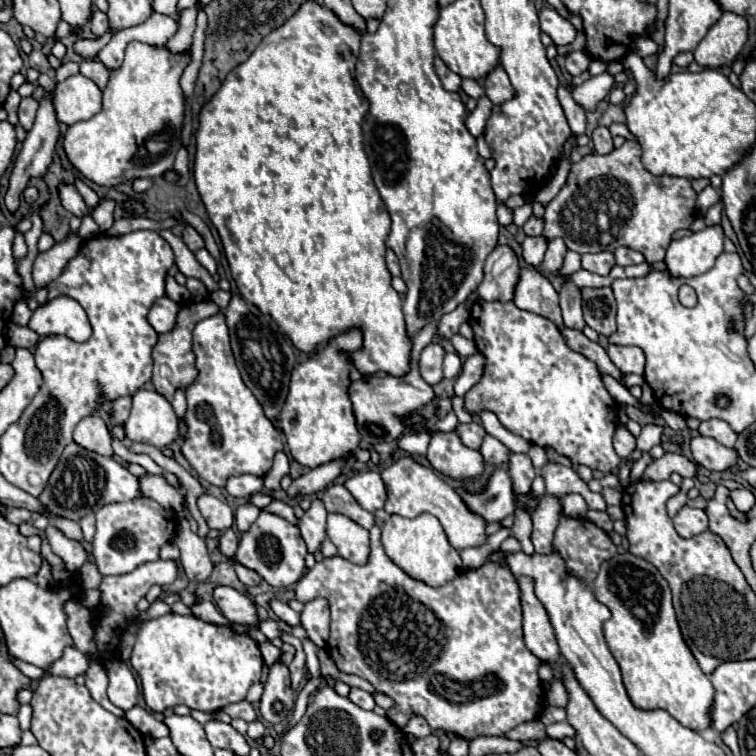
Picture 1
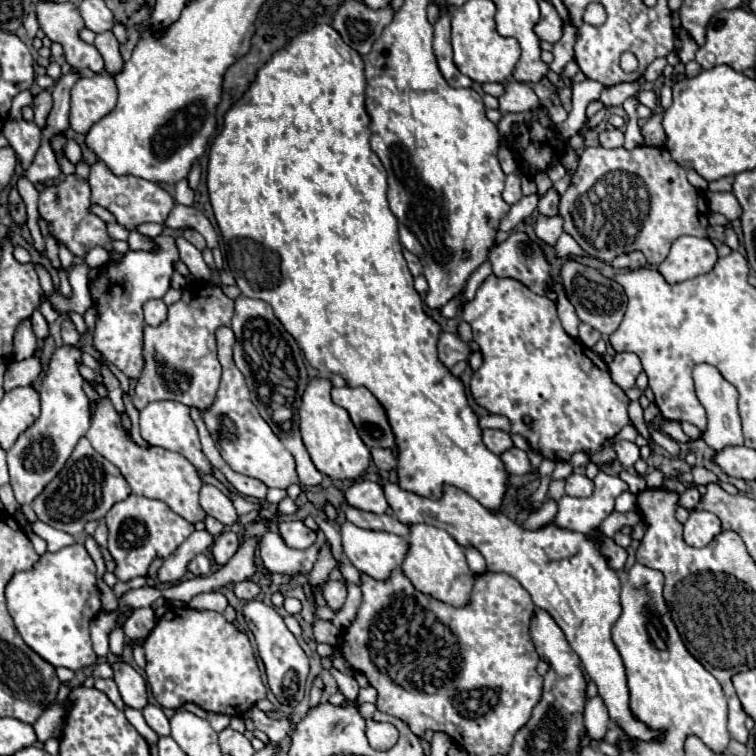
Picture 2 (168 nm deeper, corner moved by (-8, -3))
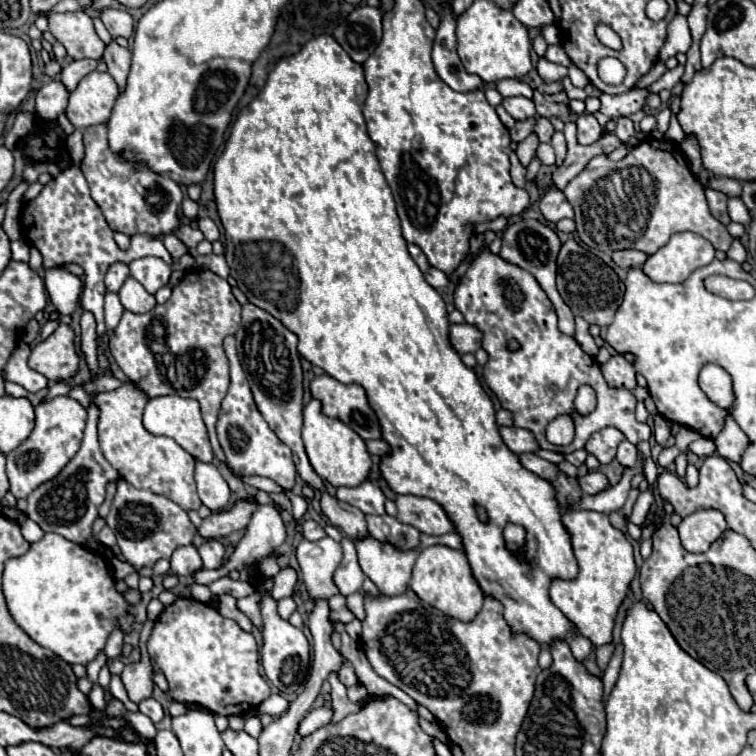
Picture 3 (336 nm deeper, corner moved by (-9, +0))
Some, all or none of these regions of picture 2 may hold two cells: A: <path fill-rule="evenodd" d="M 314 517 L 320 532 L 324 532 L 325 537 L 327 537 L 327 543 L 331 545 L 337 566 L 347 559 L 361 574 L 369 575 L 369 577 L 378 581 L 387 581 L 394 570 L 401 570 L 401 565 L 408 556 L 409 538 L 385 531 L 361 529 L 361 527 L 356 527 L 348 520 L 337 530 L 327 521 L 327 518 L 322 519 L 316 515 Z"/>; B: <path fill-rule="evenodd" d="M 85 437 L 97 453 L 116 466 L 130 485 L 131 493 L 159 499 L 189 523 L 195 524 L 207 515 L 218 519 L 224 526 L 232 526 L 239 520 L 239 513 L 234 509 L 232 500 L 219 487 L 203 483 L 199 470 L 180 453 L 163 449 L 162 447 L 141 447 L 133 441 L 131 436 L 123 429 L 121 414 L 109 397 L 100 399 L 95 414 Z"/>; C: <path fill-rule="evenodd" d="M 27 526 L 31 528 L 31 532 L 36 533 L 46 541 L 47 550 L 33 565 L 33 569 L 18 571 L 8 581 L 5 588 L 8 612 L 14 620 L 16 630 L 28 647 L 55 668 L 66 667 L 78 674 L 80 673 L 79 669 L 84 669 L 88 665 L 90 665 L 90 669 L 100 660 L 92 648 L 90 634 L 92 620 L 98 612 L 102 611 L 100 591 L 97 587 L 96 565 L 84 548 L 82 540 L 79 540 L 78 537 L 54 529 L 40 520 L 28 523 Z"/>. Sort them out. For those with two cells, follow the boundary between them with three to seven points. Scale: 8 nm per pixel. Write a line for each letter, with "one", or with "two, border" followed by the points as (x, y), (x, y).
A: two, border (339, 530), (342, 554), (346, 558)
B: two, border (203, 483), (198, 492), (198, 502), (207, 514)
C: two, border (78, 539), (75, 543), (63, 546), (57, 550), (47, 550)

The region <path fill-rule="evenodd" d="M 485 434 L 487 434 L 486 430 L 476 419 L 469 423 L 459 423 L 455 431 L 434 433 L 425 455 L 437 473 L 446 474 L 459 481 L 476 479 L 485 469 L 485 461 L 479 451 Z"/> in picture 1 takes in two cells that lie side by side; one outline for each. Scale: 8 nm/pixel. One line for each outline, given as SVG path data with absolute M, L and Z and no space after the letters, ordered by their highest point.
M476 419L469 423L459 423L455 432L458 434L462 444L473 450L479 450L484 435L487 434L481 423Z
M455 431L434 433L427 448L425 455L437 473L461 481L476 479L484 472L480 451L464 446Z

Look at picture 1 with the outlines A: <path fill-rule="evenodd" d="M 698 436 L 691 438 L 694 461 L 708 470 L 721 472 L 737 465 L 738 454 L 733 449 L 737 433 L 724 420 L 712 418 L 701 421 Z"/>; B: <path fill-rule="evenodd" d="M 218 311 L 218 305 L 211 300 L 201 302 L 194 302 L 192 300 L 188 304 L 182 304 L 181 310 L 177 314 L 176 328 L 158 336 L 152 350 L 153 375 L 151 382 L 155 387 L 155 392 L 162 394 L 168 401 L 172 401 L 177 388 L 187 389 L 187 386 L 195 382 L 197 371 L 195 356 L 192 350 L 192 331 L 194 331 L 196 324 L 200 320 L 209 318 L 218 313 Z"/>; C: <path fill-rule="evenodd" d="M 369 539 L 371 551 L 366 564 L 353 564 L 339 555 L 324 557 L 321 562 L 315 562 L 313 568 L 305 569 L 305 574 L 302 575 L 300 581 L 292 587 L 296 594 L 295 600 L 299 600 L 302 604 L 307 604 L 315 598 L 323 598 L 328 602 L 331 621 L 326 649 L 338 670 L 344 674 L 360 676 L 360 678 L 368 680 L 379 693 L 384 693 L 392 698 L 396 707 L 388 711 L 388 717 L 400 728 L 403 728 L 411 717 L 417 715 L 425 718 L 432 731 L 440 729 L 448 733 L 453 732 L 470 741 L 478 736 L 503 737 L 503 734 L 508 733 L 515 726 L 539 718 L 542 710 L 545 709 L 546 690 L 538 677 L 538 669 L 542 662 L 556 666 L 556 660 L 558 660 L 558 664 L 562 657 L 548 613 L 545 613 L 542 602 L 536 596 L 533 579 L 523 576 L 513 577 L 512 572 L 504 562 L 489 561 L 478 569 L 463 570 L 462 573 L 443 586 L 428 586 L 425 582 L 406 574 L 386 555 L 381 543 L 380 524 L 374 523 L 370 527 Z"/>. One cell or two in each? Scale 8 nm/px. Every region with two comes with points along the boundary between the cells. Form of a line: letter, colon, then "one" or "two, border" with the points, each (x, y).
A: two, border (698, 433), (713, 437), (732, 449)
B: one
C: two, border (515, 577), (522, 613), (522, 639), (525, 645), (541, 662)

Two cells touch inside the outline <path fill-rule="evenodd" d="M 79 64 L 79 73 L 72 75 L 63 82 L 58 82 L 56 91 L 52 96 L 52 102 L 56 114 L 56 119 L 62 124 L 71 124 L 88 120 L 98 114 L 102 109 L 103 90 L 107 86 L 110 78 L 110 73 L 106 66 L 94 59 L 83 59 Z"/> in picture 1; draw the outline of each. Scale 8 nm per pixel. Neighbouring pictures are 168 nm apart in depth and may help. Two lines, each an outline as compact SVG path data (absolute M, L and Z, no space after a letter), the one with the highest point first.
M83 59L81 61L81 64L79 64L79 73L95 82L101 91L105 90L111 71L106 69L106 66L102 62L99 62L99 60Z
M83 74L58 82L55 90L52 102L56 119L68 127L92 118L102 109L103 91Z

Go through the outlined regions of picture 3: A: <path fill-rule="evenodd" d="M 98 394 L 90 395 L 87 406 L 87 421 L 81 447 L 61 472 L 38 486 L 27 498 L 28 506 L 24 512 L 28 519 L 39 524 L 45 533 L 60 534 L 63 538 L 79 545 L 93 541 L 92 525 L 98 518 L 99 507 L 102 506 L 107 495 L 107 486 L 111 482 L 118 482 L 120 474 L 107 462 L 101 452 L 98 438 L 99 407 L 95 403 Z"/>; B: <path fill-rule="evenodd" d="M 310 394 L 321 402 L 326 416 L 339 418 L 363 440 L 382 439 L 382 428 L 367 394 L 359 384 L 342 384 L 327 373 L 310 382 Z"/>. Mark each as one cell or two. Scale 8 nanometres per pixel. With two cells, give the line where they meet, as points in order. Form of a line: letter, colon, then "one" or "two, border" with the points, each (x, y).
A: one
B: one

